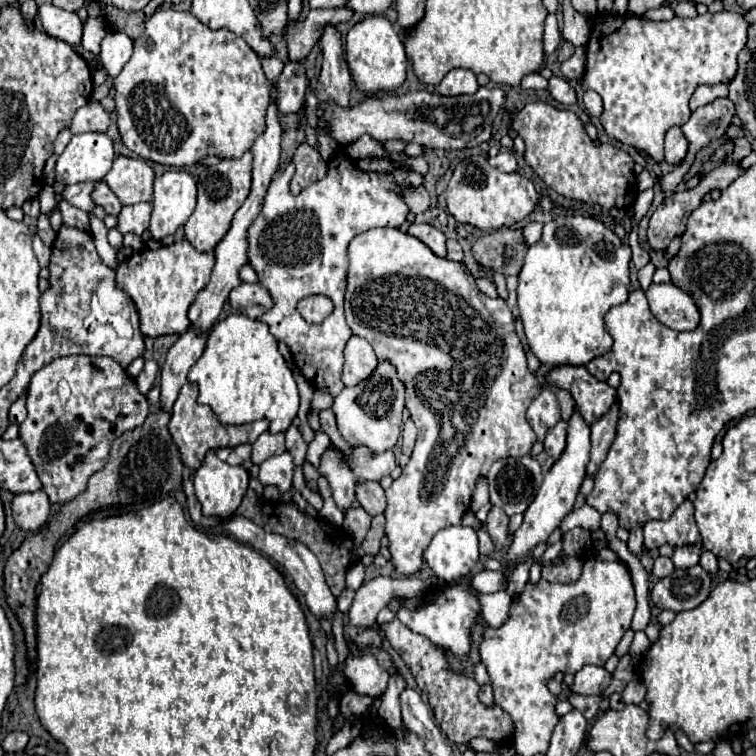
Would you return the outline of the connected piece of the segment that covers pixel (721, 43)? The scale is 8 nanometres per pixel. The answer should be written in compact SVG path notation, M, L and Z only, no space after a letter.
M717 12L697 14L695 18L673 18L667 22L651 22L637 16L593 16L593 30L587 42L587 64L583 90L601 94L605 110L601 124L605 132L633 148L643 148L655 160L663 160L663 136L671 126L689 120L689 98L701 84L729 82L737 72L737 54L747 42L749 24L741 14Z

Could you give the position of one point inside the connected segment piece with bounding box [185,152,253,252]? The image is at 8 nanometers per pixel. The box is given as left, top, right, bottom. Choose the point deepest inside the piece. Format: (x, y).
(221, 188)

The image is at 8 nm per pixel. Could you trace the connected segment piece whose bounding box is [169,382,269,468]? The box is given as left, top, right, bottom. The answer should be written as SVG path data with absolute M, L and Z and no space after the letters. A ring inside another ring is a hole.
M187 382L175 404L173 404L173 412L171 412L171 422L169 422L169 432L171 432L171 438L173 442L177 444L179 448L179 454L181 454L181 460L187 468L199 468L201 462L203 462L203 456L207 450L217 450L217 448L223 448L223 446L239 446L239 444L253 444L257 440L259 434L267 432L269 428L269 422L267 420L257 420L257 422L251 422L251 424L241 424L241 426L227 426L227 424L221 424L215 414L211 412L209 406L201 406L197 404L197 386Z

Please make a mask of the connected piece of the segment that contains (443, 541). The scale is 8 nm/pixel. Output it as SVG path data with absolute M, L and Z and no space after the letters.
M449 526L437 532L425 550L425 562L439 578L439 586L453 586L479 562L479 542L475 530L467 526Z

